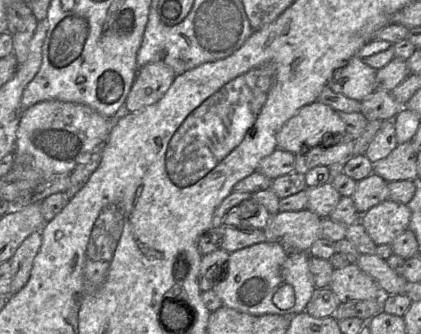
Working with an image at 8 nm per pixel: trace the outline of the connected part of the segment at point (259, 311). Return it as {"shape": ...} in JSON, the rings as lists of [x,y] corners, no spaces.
{"shape":[[[262,241],[229,253],[223,276],[216,282],[212,291],[221,299],[223,306],[248,313],[254,317],[264,314],[293,316],[305,311],[306,305],[316,289],[309,270],[309,252],[289,253],[277,242]]]}

